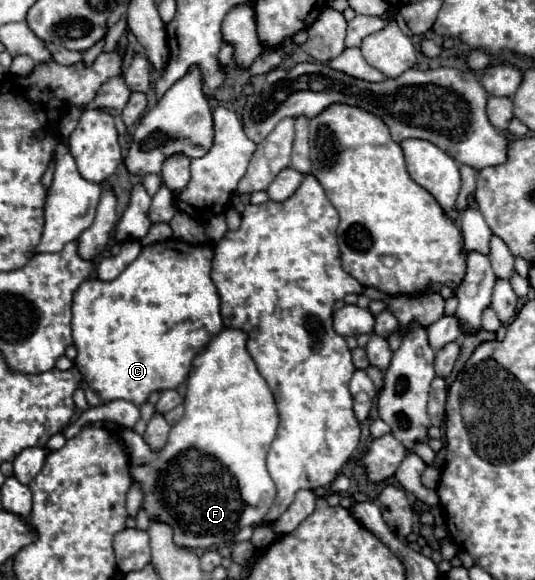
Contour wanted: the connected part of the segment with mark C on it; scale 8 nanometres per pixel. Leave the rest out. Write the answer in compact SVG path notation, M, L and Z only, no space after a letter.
M168 239L144 247L138 259L134 259L114 281L92 277L78 287L72 301L72 335L78 349L74 363L86 385L96 391L102 401L124 399L142 405L152 391L178 389L178 385L186 381L192 359L204 351L222 329L220 297L210 279L212 255L214 249L210 243L188 245L184 241Z

